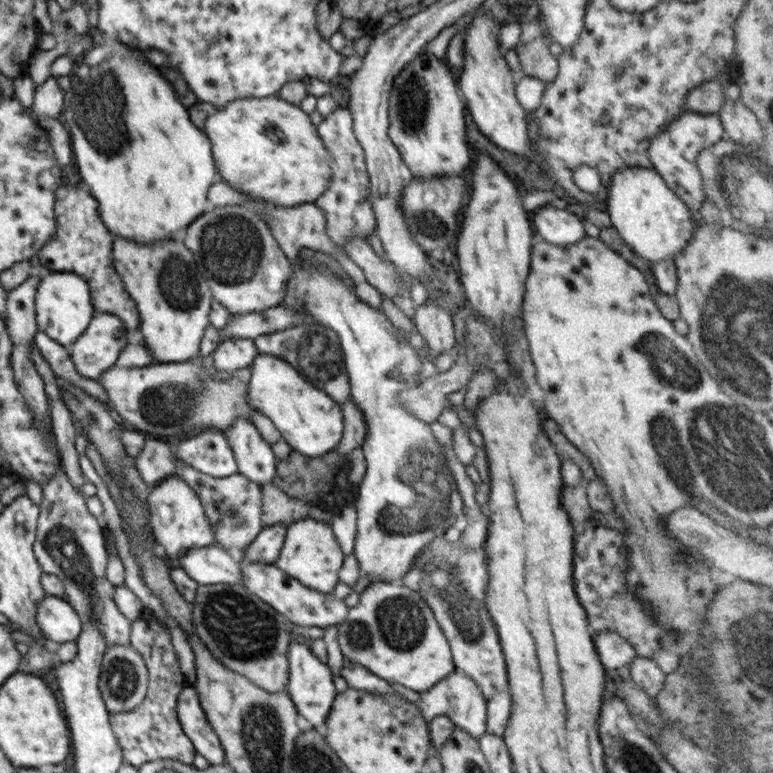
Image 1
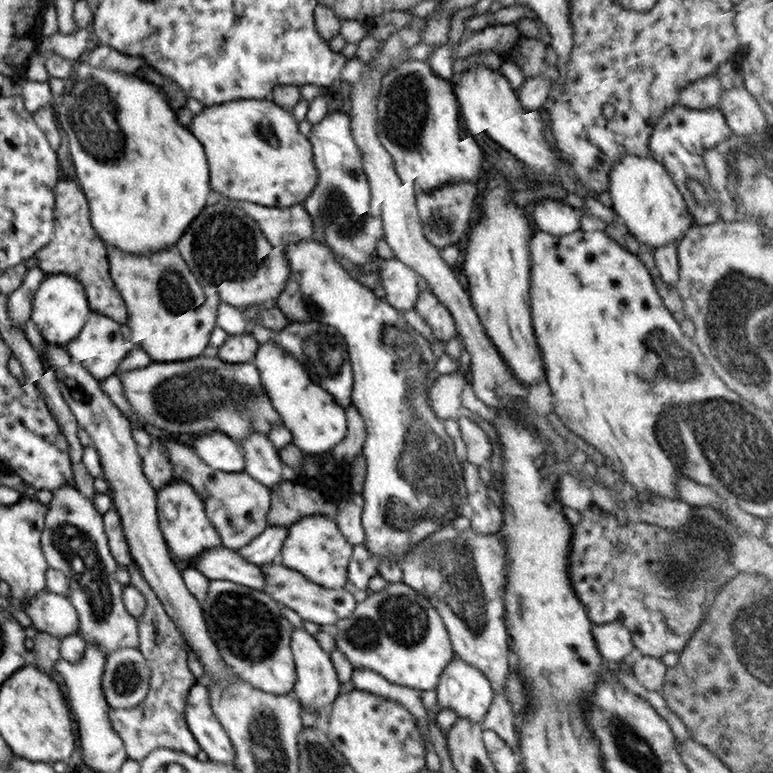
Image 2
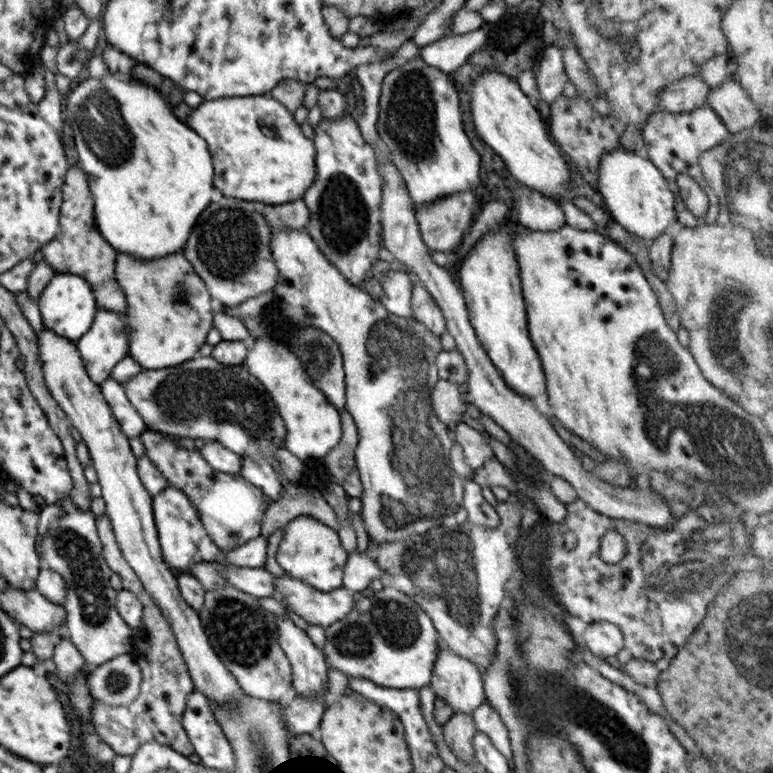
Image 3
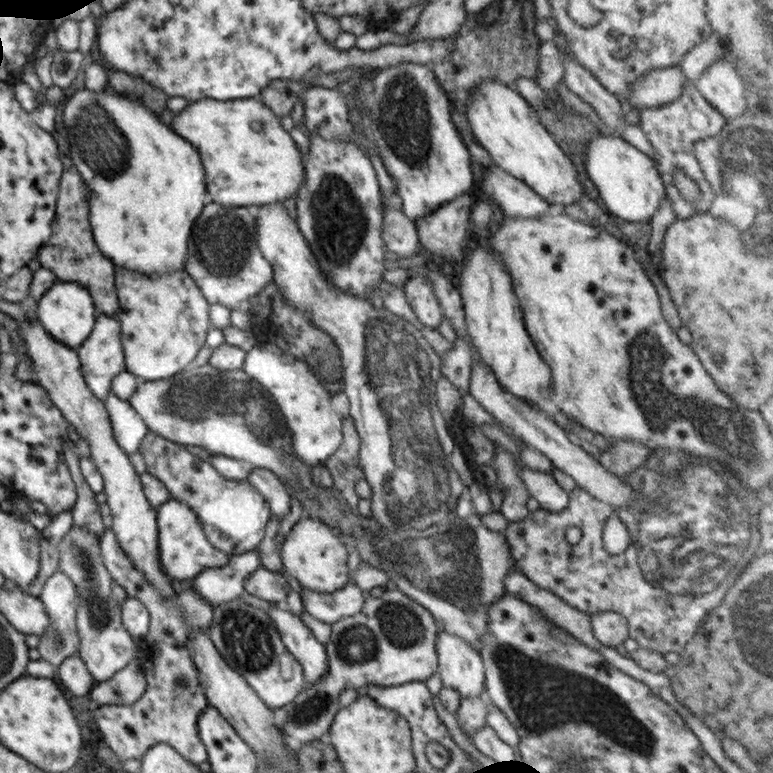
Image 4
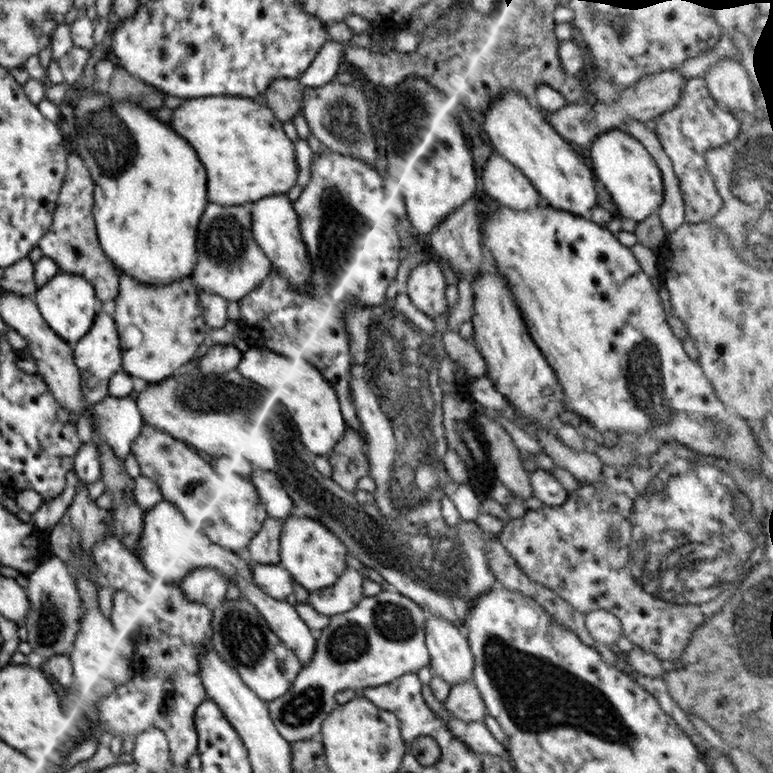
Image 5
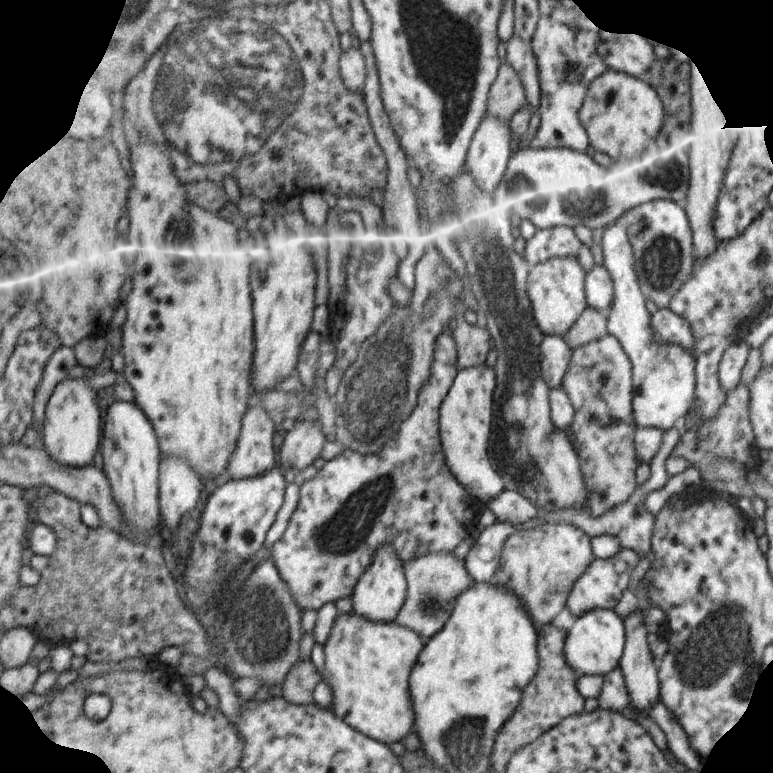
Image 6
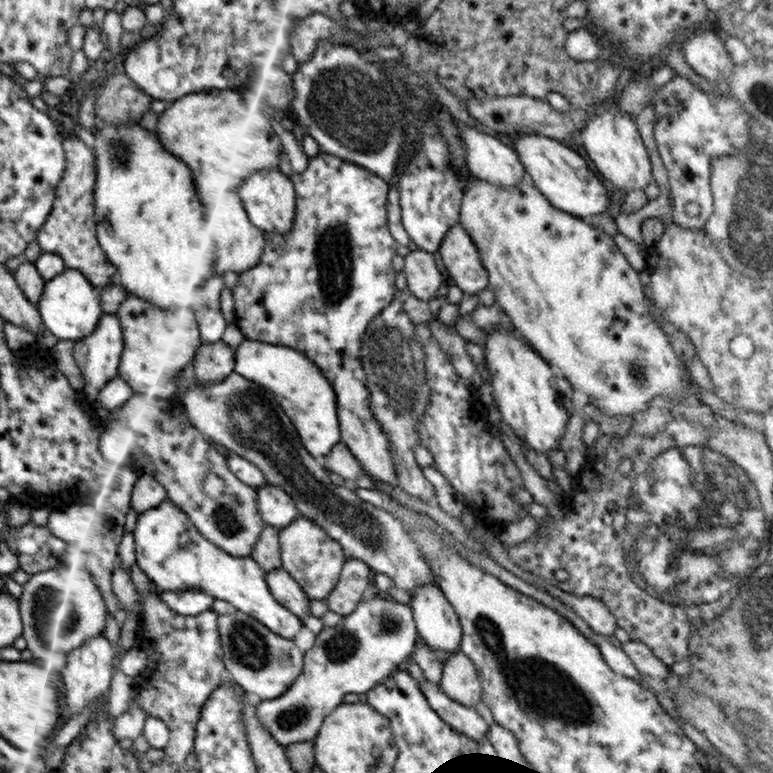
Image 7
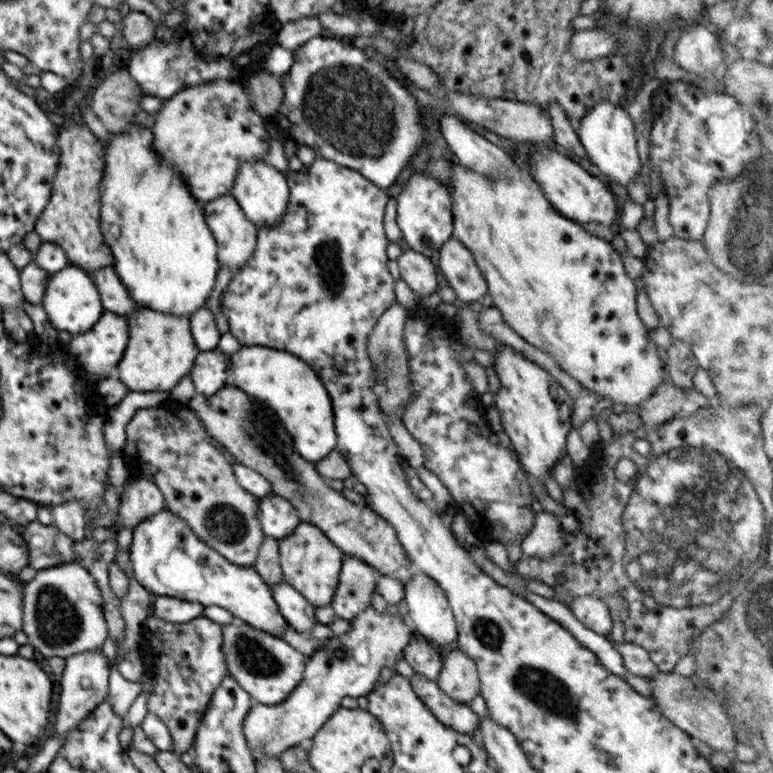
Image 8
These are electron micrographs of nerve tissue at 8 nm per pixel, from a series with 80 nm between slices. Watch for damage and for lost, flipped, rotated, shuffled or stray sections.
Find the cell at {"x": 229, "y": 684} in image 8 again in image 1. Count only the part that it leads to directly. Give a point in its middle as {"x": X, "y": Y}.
{"x": 194, "y": 723}

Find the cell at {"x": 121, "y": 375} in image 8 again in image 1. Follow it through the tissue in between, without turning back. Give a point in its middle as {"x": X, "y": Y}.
{"x": 164, "y": 281}

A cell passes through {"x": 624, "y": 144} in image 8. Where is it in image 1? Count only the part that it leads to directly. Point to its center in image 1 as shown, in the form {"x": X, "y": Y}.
{"x": 653, "y": 221}

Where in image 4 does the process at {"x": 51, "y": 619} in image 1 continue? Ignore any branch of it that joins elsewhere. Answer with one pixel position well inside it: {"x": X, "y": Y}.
{"x": 27, "y": 614}

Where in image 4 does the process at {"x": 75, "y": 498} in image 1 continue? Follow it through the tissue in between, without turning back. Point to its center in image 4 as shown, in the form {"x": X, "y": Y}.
{"x": 106, "y": 646}

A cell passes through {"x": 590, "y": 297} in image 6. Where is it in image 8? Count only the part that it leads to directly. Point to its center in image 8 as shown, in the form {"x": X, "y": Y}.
{"x": 300, "y": 615}

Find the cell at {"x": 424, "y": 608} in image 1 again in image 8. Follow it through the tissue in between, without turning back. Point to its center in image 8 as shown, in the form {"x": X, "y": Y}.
{"x": 346, "y": 666}

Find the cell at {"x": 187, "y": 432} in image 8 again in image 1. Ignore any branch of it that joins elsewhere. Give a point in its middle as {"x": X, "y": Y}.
{"x": 234, "y": 505}

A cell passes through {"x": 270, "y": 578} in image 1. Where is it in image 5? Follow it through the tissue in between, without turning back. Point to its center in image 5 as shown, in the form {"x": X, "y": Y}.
{"x": 346, "y": 592}

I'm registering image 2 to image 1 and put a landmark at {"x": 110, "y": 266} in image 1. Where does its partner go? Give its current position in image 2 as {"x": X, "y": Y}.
{"x": 104, "y": 269}

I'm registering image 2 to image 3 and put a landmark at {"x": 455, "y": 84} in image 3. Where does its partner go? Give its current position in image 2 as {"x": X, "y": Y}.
{"x": 449, "y": 87}

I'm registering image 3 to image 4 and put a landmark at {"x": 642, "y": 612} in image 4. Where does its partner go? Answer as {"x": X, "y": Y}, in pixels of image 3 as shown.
{"x": 635, "y": 619}

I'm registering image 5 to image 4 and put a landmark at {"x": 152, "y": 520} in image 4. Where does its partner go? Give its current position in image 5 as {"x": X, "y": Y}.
{"x": 146, "y": 517}

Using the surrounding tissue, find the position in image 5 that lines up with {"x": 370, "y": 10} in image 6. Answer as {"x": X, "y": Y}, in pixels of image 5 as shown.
{"x": 623, "y": 679}

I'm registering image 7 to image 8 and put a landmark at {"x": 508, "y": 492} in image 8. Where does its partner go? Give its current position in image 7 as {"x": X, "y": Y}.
{"x": 509, "y": 488}

